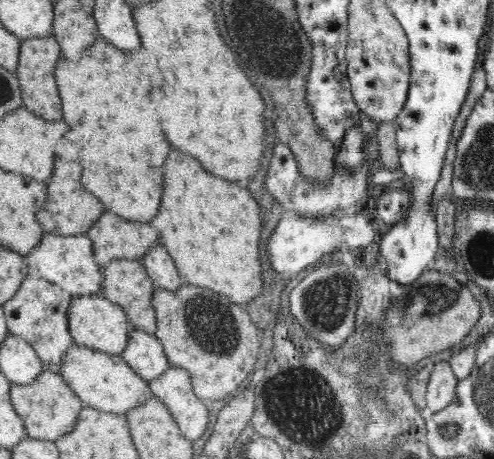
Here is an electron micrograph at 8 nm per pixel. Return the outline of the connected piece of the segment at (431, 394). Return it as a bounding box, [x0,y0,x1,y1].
[425,361,458,414]

